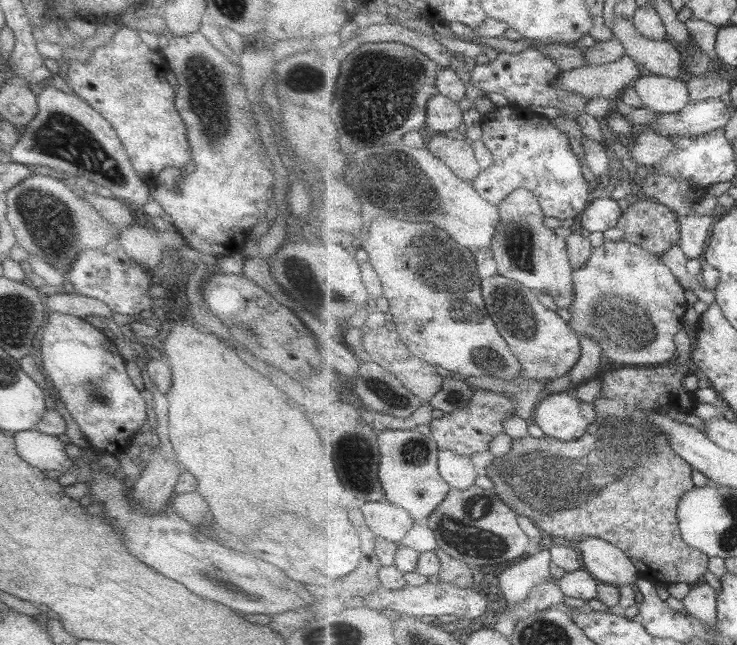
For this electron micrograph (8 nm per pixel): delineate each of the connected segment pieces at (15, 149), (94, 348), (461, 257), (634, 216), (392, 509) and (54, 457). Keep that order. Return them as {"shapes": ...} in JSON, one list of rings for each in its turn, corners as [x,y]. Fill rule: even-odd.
{"shapes":[[[[47,82],[43,85],[36,95],[37,112],[33,119],[25,126],[25,132],[17,139],[15,145],[3,153],[7,161],[13,161],[26,166],[45,166],[64,174],[79,177],[83,182],[95,182],[97,186],[108,188],[115,199],[123,198],[129,200],[132,206],[145,204],[150,198],[149,188],[143,178],[137,176],[132,164],[122,146],[119,138],[111,126],[97,114],[83,99],[77,95],[59,91],[52,84]]],[[[48,312],[45,317],[45,322],[43,323],[43,327],[41,329],[41,346],[39,346],[39,350],[41,351],[41,364],[42,364],[42,372],[45,370],[45,378],[49,384],[53,384],[55,386],[55,392],[57,392],[57,396],[61,398],[61,402],[65,404],[65,408],[68,410],[69,414],[72,416],[75,424],[81,430],[81,434],[83,434],[83,438],[89,442],[89,446],[93,448],[93,452],[101,452],[101,454],[118,454],[127,450],[128,446],[138,438],[140,426],[143,426],[143,422],[146,420],[145,416],[145,401],[141,397],[140,392],[137,391],[137,388],[131,384],[131,380],[129,380],[127,373],[125,372],[125,361],[121,356],[119,356],[117,352],[117,348],[112,341],[110,341],[107,336],[104,336],[101,331],[97,330],[91,326],[91,324],[87,324],[81,318],[76,318],[75,316],[71,316],[69,314],[59,314],[58,312]]],[[[380,214],[377,217],[373,217],[368,222],[368,227],[366,227],[366,233],[364,234],[364,240],[359,244],[363,248],[363,254],[365,258],[371,258],[371,264],[373,268],[379,272],[381,276],[381,282],[385,286],[385,296],[389,298],[388,302],[391,304],[389,308],[389,313],[392,315],[392,321],[396,325],[396,332],[401,336],[402,342],[409,348],[412,354],[415,354],[418,358],[429,362],[431,365],[438,365],[439,367],[448,370],[449,372],[459,373],[466,378],[470,376],[491,376],[495,379],[502,379],[511,382],[514,378],[516,379],[521,375],[521,370],[523,366],[519,363],[519,360],[515,357],[513,351],[509,347],[507,340],[499,333],[497,324],[487,312],[487,306],[483,302],[483,292],[482,290],[482,280],[479,278],[479,262],[475,262],[475,252],[471,251],[465,246],[461,246],[451,235],[447,234],[445,230],[437,228],[435,224],[417,224],[417,222],[403,222],[403,220],[398,218],[389,217],[387,215],[383,216]]],[[[655,200],[625,205],[617,227],[624,232],[623,240],[661,257],[681,240],[679,215]]],[[[369,502],[363,506],[363,514],[371,530],[386,540],[397,542],[403,540],[417,522],[409,511],[387,502]]],[[[31,428],[14,432],[12,437],[19,458],[39,471],[57,470],[63,474],[73,467],[74,460],[67,457],[65,444],[56,436]]]]}

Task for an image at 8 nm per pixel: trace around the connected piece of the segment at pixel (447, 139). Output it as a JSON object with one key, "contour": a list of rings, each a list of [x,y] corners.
{"contour":[[[456,135],[435,136],[427,146],[464,181],[473,183],[475,177],[482,171],[472,145]]]}

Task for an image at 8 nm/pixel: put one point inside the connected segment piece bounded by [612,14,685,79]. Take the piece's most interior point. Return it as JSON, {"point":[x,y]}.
{"point":[665,58]}

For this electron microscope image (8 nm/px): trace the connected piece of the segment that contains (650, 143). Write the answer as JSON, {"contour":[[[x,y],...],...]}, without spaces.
{"contour":[[[650,129],[643,130],[637,139],[632,140],[630,155],[638,164],[645,166],[659,166],[661,160],[673,154],[673,141],[669,137],[656,134]]]}

